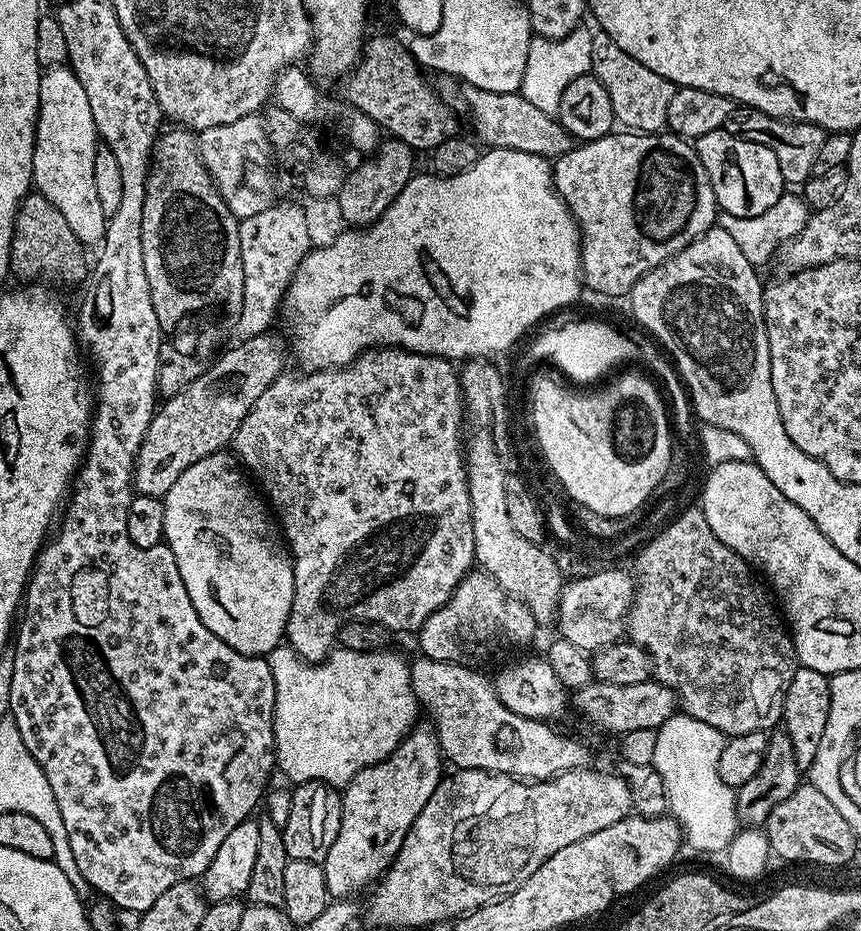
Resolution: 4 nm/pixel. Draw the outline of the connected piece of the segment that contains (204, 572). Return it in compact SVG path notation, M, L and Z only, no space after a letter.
M221 450L194 462L190 470L178 474L178 482L170 486L162 499L166 510L164 540L178 562L182 582L186 582L186 594L194 602L198 618L226 646L247 656L264 656L281 647L296 593L292 553L265 497L242 471L237 457L231 451Z

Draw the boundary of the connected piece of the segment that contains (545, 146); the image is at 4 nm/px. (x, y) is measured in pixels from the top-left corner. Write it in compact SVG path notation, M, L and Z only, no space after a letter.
M467 84L462 88L460 94L470 116L475 132L473 135L481 145L519 150L547 160L555 160L574 146L574 138L561 126L559 119L538 109L538 106L531 105L523 93L494 93Z

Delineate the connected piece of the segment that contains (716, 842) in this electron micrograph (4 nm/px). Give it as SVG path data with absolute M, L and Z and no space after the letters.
M677 714L671 716L661 728L655 729L655 736L650 764L665 782L668 807L671 815L683 828L683 839L687 847L697 848L700 852L727 853L728 843L736 837L738 824L735 819L730 818L730 800L729 797L728 800L724 797L726 789L722 778L718 778L718 758L722 758L722 750L726 743L724 733L714 730L714 726L706 726L706 722L698 722L698 718Z

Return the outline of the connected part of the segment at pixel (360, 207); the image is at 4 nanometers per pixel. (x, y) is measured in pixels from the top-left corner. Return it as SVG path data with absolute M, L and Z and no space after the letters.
M383 139L374 156L364 160L358 174L350 172L344 177L343 186L336 195L343 223L349 227L368 227L376 221L414 174L414 156L413 149L406 147L402 141Z

